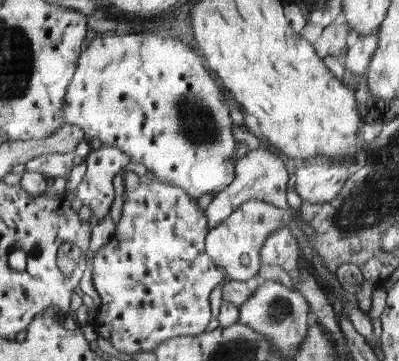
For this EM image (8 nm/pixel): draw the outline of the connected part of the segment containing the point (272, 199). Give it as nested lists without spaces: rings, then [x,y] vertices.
[[[262,146],[249,150],[236,163],[236,178],[229,187],[216,194],[205,213],[210,219],[210,229],[216,228],[223,223],[227,217],[237,211],[237,208],[243,203],[251,200],[261,200],[276,205],[277,207],[289,210],[289,201],[287,201],[287,185],[293,177],[285,167],[285,161],[271,149],[265,149]]]

